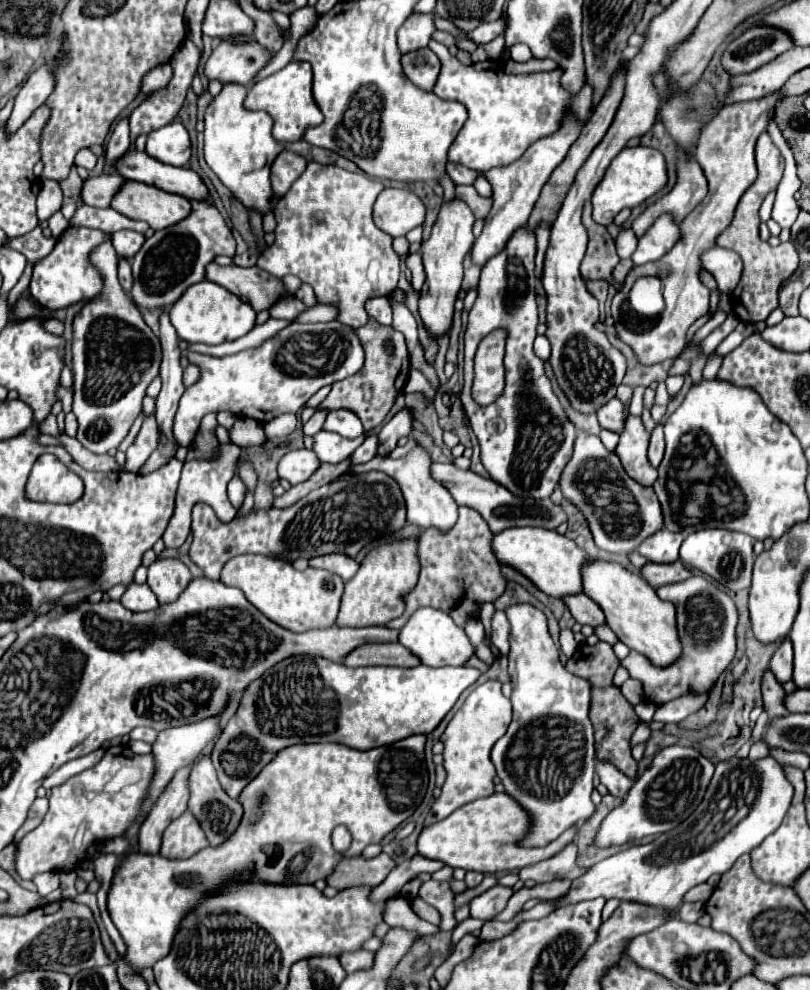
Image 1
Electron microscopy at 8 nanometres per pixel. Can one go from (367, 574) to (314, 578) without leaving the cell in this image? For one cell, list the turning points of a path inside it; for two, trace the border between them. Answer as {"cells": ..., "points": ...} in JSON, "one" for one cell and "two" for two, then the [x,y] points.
{"cells":"two","points":[[335,624],[339,613],[339,608],[341,608],[341,598],[344,592],[345,582]]}

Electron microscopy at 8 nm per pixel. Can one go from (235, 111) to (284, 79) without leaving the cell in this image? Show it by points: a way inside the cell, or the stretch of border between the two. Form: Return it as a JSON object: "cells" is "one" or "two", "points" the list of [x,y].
{"cells":"two","points":[[248,87],[245,100],[246,109],[266,111],[274,120],[274,128],[272,129],[274,139],[287,146]]}

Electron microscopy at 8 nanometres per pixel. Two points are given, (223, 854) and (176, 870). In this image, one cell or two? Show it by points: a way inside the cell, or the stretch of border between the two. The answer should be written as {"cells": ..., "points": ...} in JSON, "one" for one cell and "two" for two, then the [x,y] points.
{"cells":"one","points":[[200,865]]}

